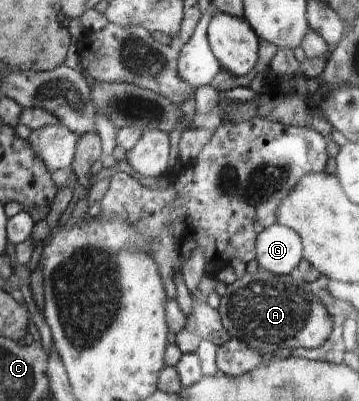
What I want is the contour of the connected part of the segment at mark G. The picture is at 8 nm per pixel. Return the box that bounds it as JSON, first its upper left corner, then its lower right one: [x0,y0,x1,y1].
[255,223,304,275]

